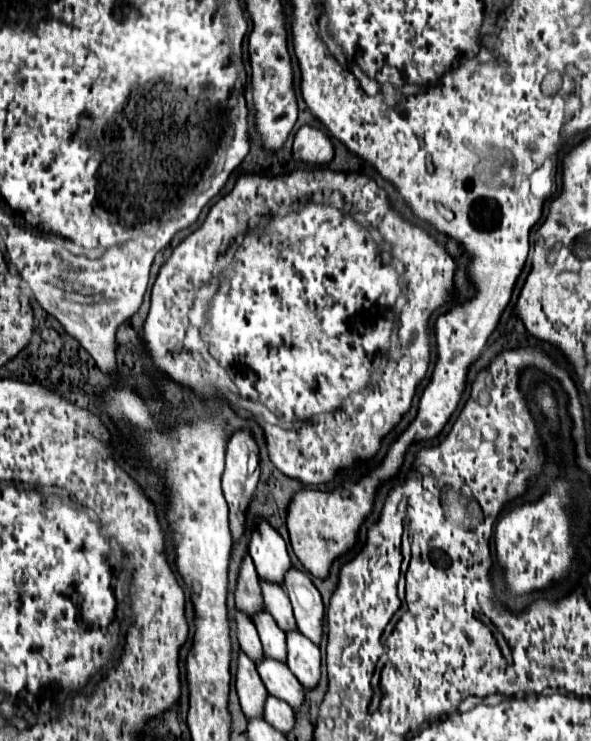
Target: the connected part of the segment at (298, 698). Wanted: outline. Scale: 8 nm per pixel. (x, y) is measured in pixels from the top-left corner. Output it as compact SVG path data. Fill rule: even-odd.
M262 655L262 659L256 663L256 669L270 695L286 701L292 709L298 709L298 705L302 705L304 687L300 685L300 681L294 677L286 663Z

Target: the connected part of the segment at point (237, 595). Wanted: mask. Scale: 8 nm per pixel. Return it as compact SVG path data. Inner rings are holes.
M244 553L238 579L236 579L236 589L234 589L234 599L236 607L242 609L248 617L252 617L254 609L264 609L262 595L260 595L260 585L258 585L258 573L254 569L252 557Z

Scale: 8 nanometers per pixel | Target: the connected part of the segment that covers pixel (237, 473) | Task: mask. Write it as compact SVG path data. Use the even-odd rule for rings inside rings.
M238 429L238 431L232 433L232 437L228 441L226 469L224 469L224 475L222 475L222 489L224 489L226 503L230 507L230 529L232 529L234 541L238 541L242 531L244 531L244 525L246 525L244 513L246 513L250 497L256 489L258 477L260 477L260 461L258 461L258 445L256 445L254 433L250 429Z

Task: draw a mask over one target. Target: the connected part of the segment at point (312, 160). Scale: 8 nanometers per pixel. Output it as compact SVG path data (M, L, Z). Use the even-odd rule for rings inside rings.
M302 127L296 137L294 137L294 147L292 147L292 159L298 163L306 163L310 167L316 165L328 165L334 157L332 141L330 137L312 127Z

